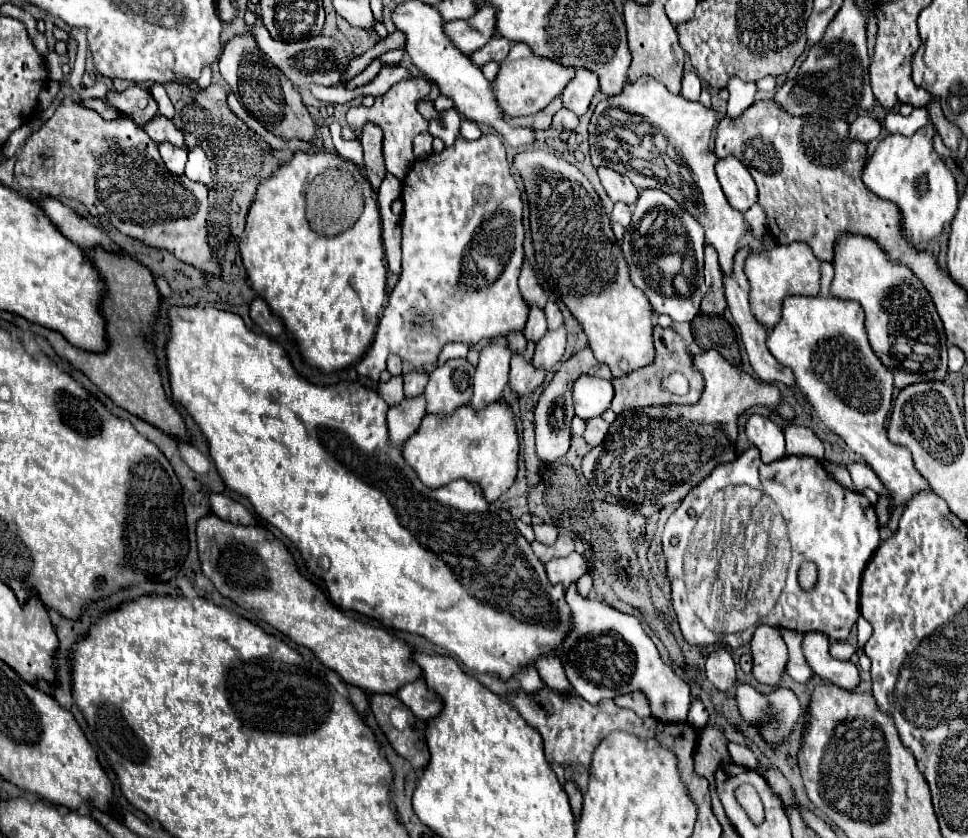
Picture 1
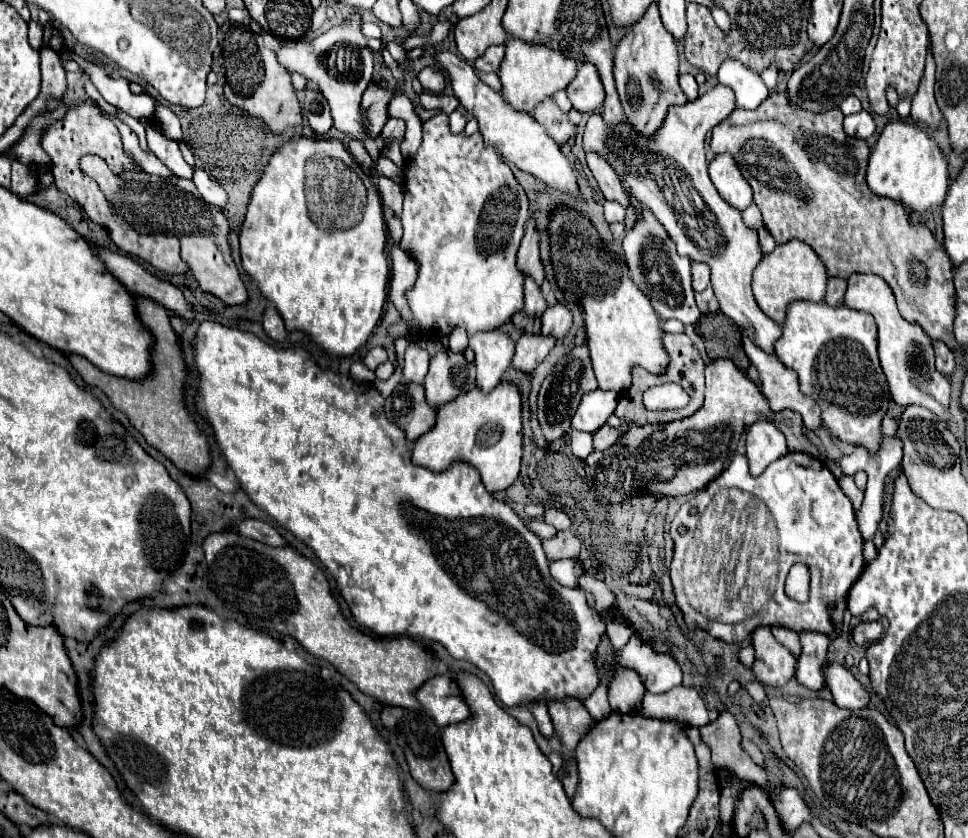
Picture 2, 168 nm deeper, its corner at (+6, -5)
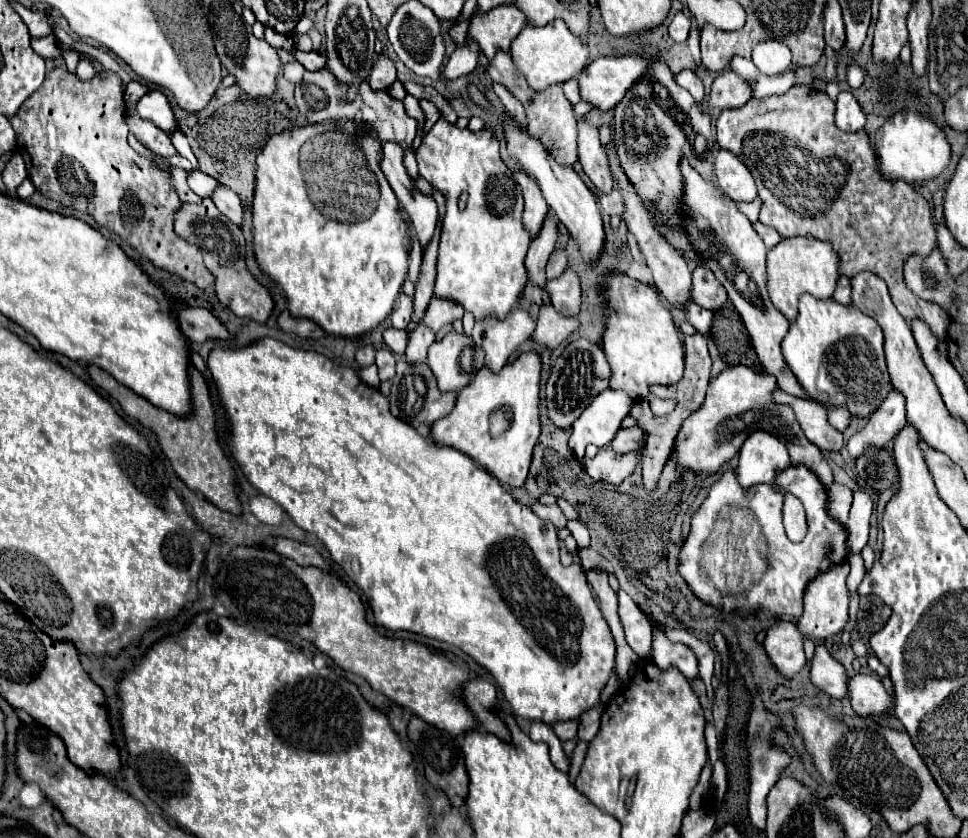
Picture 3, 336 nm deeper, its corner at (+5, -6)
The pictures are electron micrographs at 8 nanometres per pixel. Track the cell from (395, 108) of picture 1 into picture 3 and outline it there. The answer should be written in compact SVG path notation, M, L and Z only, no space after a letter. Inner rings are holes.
M469 41L465 47L457 47L457 51L453 51L447 65L443 67L441 77L447 81L453 81L453 79L473 71L477 65L477 55L479 55L479 47L473 41Z

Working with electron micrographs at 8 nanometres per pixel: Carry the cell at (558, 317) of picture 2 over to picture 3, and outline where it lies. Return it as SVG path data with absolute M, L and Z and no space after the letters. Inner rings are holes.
M565 269L559 279L553 279L545 285L551 305L557 313L563 317L575 317L579 313L581 305L581 289L579 289L579 277L571 269Z

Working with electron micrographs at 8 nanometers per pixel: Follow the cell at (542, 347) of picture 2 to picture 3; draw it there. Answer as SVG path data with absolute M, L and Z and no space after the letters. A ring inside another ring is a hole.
M543 305L537 317L537 327L531 335L531 339L537 345L543 345L547 349L557 349L561 345L561 341L565 341L575 329L577 329L577 319L565 319L559 313L555 313L555 309L551 305Z

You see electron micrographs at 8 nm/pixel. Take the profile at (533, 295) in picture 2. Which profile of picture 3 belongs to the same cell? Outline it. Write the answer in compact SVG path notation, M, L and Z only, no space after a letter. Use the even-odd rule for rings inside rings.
M547 217L545 225L543 225L543 233L539 233L539 237L535 241L531 241L531 247L527 251L525 257L525 267L529 273L529 281L537 287L545 287L547 279L545 279L545 265L547 259L555 247L555 239L557 239L557 227L555 223Z

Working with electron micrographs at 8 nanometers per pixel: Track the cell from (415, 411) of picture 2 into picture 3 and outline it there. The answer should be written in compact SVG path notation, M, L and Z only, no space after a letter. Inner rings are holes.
M397 361L397 375L393 377L391 383L393 383L389 393L391 413L415 429L419 429L419 425L423 423L431 425L439 417L447 417L455 405L457 393L439 393L439 389L435 389L435 377L427 367L427 363L407 365L407 361Z

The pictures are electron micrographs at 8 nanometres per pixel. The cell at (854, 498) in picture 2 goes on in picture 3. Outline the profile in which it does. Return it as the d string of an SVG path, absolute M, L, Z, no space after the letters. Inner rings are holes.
M853 489L853 503L849 511L847 531L851 537L851 555L859 553L869 539L869 519L873 513L873 499L863 489Z

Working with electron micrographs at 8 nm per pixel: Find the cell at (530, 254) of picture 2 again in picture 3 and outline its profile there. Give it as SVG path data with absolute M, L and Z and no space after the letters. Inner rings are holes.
M519 169L515 171L515 179L521 185L523 197L525 197L525 211L523 211L523 227L525 231L531 235L531 239L535 239L541 229L543 229L543 221L547 217L547 203L543 199L543 195L539 193L539 187L525 175L519 173Z

